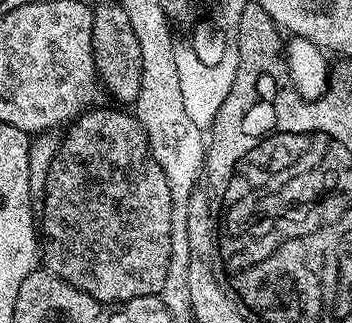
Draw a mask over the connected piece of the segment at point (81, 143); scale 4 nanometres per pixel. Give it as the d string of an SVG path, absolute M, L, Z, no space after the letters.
M99 107L95 111L86 110L84 113L78 114L72 120L73 128L65 135L65 140L60 140L55 157L49 166L47 173L47 181L45 182L45 190L43 198L39 203L39 259L43 264L44 270L48 271L50 275L57 275L63 281L67 281L71 285L75 285L75 289L79 289L83 293L87 293L93 299L96 299L98 304L105 305L105 303L117 303L113 305L123 305L127 301L131 301L135 297L147 297L148 295L160 295L163 289L163 281L167 281L167 269L169 268L169 234L173 231L173 198L171 197L171 185L167 185L167 177L163 173L163 169L159 169L159 165L153 160L153 154L149 151L149 142L147 141L147 133L141 128L141 123L137 120L136 114L125 111L111 111L109 108Z

